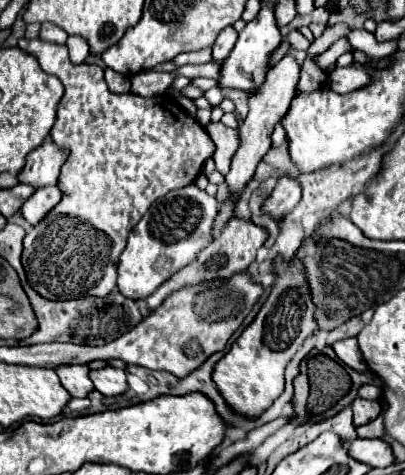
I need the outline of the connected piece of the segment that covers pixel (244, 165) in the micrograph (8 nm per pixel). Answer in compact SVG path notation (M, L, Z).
M286 55L286 57L282 57L282 61L278 61L274 67L268 69L264 83L260 87L256 87L254 93L248 95L248 109L250 111L248 111L246 121L238 129L242 145L240 145L240 149L236 151L236 155L232 159L230 173L226 175L226 183L228 183L232 195L230 195L230 201L222 203L222 213L218 215L218 225L214 225L214 235L218 235L222 231L222 227L224 227L224 223L232 217L232 201L242 193L246 183L252 179L258 161L268 153L270 135L272 135L276 123L286 115L286 111L290 107L290 101L292 101L292 97L296 93L298 81L300 81L300 65L298 65L298 61L292 55Z

